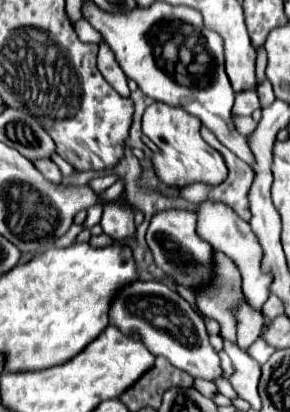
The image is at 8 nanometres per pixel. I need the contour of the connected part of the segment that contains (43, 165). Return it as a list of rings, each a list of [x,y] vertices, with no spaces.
[[[38,159],[38,161],[34,161],[34,165],[40,169],[40,173],[42,173],[50,183],[56,183],[56,185],[62,183],[62,173],[60,173],[60,169],[58,169],[50,159]]]

